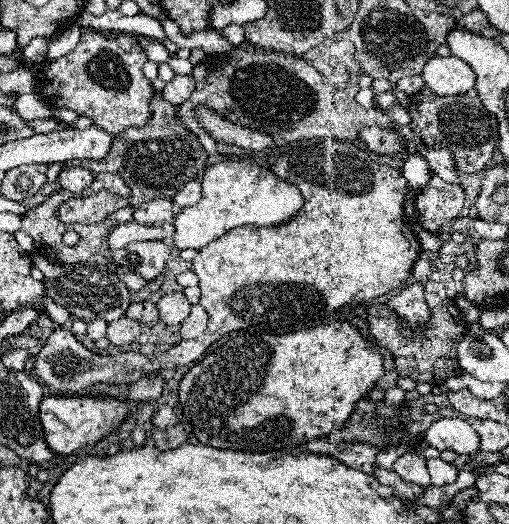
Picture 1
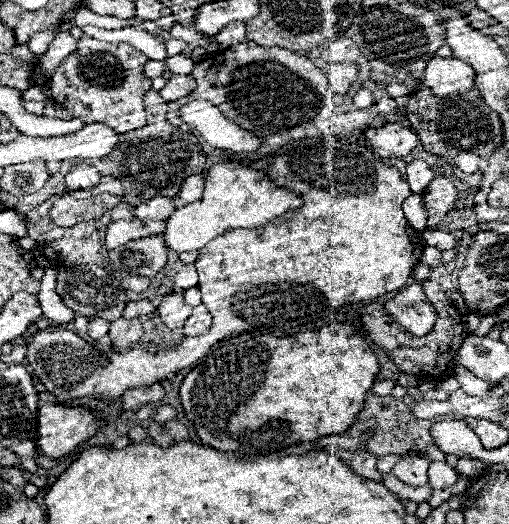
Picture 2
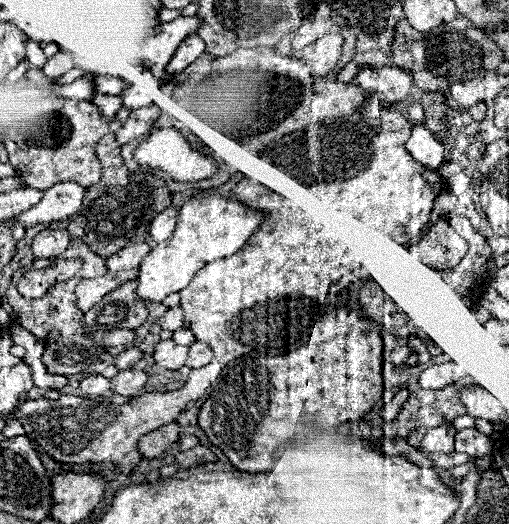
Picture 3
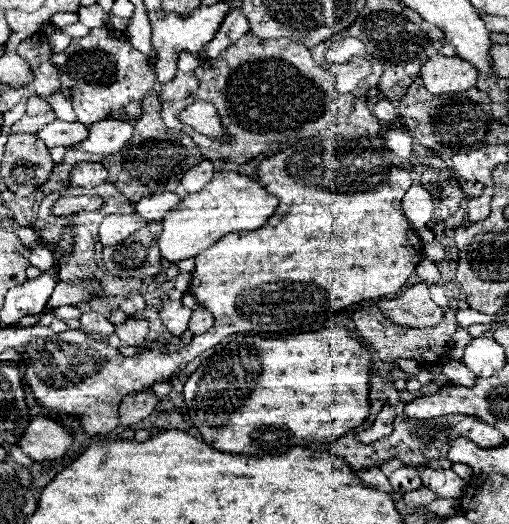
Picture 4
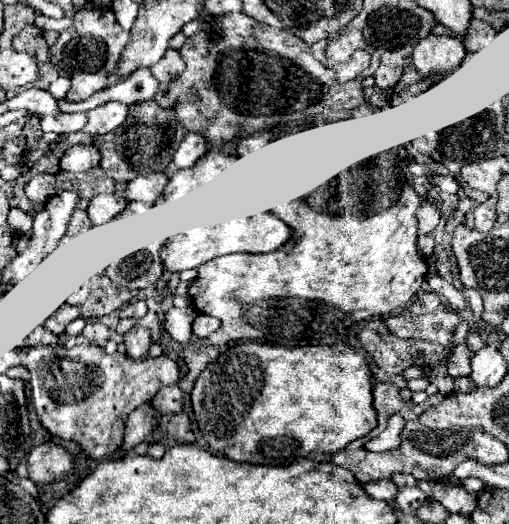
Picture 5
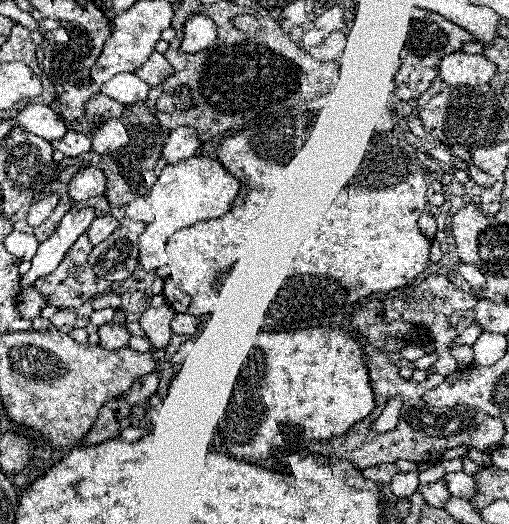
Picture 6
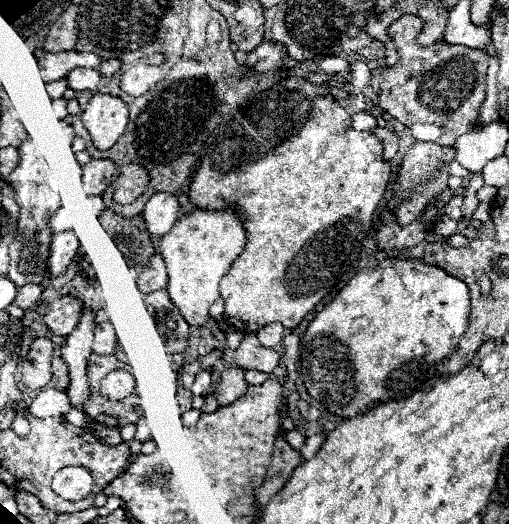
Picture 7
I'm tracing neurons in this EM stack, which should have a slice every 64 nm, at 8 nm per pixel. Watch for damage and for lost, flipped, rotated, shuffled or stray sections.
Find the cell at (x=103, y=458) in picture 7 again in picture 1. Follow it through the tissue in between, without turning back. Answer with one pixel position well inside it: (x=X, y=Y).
(x=11, y=287)

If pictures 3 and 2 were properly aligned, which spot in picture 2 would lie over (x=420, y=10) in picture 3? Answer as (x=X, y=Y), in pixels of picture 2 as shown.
(x=439, y=73)

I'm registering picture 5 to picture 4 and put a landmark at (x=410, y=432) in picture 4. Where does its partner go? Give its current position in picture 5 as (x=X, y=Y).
(x=417, y=444)

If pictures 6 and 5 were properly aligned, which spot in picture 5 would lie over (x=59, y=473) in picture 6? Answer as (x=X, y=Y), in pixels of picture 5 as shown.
(x=83, y=489)

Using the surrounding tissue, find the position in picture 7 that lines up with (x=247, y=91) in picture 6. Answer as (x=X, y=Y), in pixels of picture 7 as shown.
(x=180, y=130)

